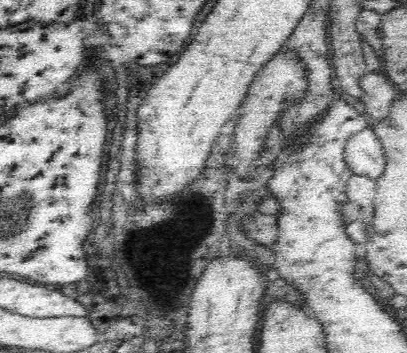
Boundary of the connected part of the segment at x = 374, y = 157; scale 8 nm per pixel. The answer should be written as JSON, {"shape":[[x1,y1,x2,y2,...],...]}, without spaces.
{"shape":[[371,126,347,141,345,158,349,168,357,176,377,180,383,176,386,169,381,141]]}

